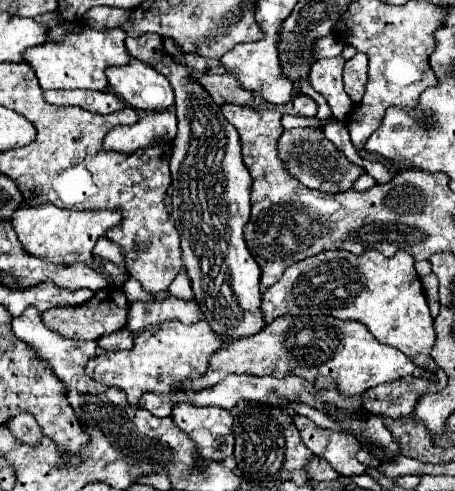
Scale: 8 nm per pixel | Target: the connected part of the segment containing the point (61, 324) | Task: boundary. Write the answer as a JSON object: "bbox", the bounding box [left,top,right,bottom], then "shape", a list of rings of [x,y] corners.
{"bbox":[42,286,129,341],"shape":[[[107,286],[103,290],[97,290],[95,296],[89,302],[85,302],[83,306],[50,308],[43,312],[42,319],[48,328],[57,331],[66,338],[96,341],[105,334],[111,334],[111,332],[125,328],[127,312],[129,312],[129,300],[125,298],[125,292],[121,288]]]}

